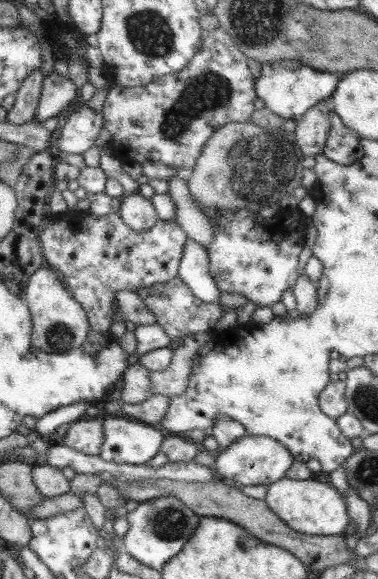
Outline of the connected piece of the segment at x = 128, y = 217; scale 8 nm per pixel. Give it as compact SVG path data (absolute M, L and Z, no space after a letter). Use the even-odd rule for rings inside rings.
M139 193L123 196L118 212L124 223L134 231L146 231L159 220L150 199Z

